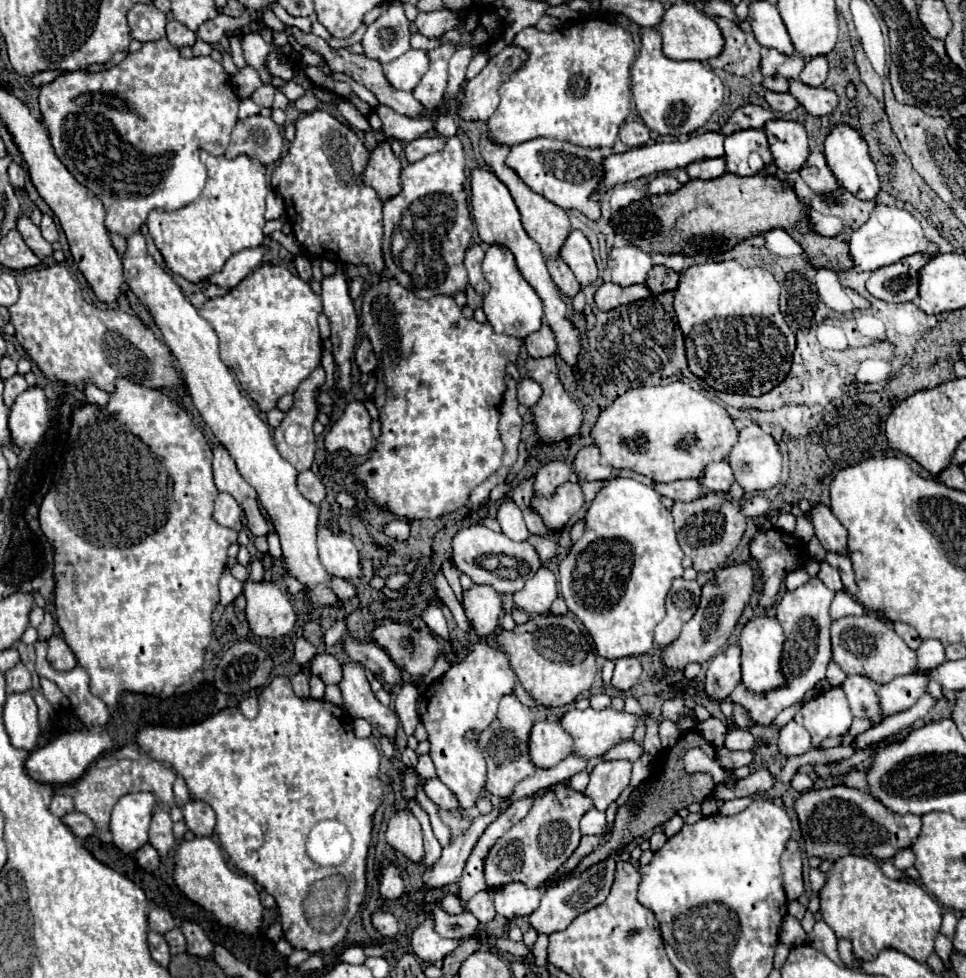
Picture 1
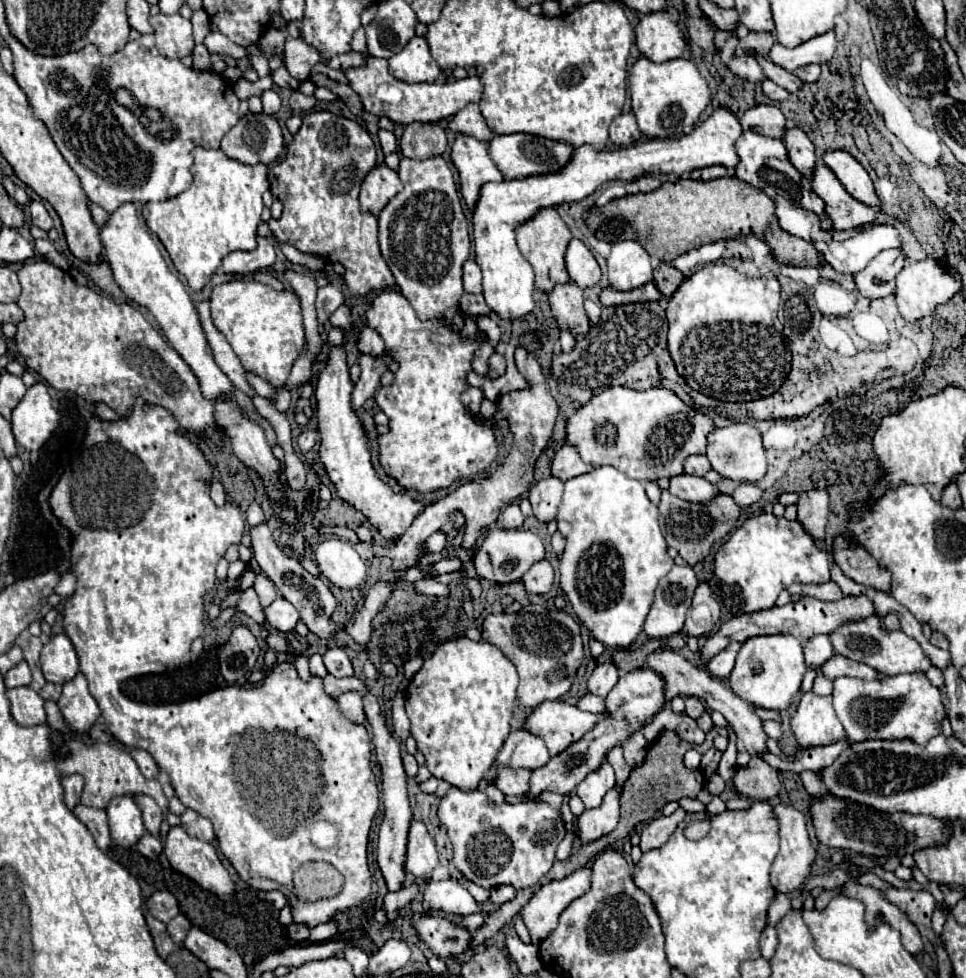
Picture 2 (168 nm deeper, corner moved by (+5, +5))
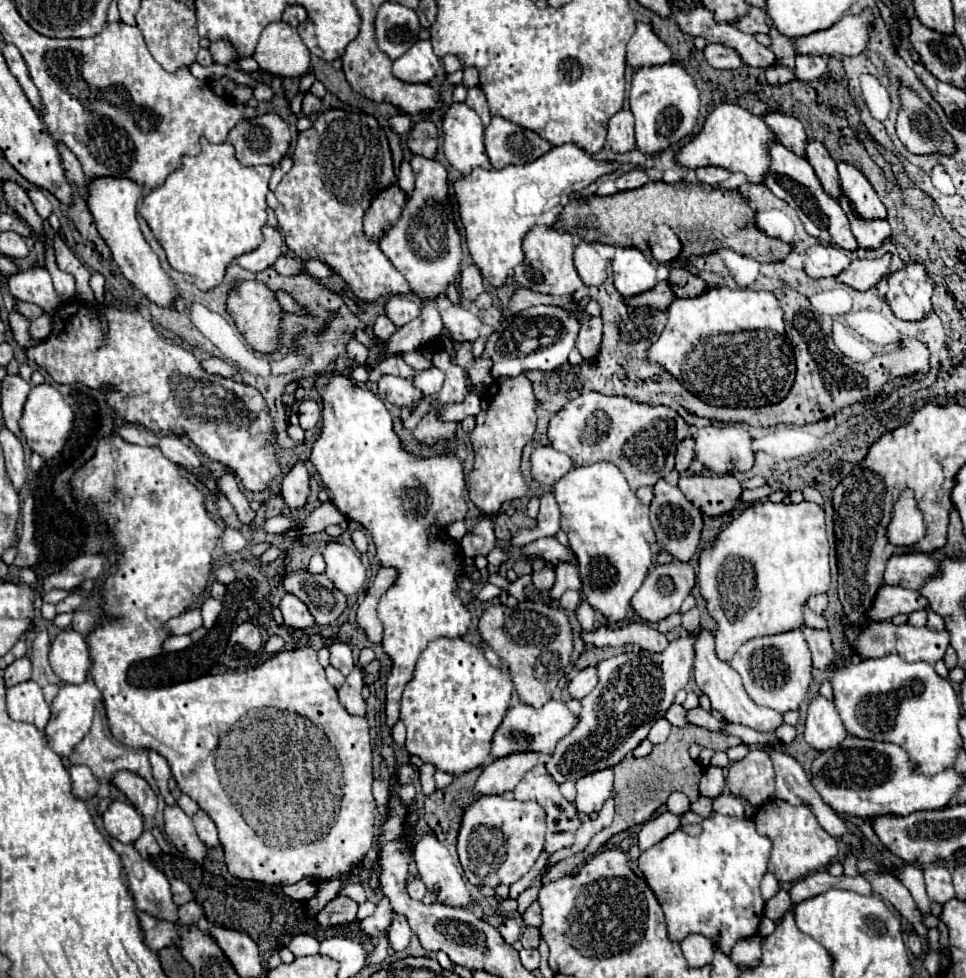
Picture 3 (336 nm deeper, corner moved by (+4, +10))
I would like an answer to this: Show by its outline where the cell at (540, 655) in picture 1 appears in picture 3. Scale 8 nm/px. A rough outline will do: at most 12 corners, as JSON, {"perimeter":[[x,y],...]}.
{"perimeter":[[490,605],[482,641],[522,703],[552,699],[572,655],[564,611]]}

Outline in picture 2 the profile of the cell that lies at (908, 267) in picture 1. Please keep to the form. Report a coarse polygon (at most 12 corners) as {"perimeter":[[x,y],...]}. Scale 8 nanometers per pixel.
{"perimeter":[[899,250],[879,252],[855,274],[865,298],[895,292],[895,276],[905,266]]}

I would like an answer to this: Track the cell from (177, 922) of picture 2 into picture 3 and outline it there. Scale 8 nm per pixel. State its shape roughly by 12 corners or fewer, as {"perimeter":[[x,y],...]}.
{"perimeter":[[196,901],[180,905],[180,923],[198,923],[202,907]]}

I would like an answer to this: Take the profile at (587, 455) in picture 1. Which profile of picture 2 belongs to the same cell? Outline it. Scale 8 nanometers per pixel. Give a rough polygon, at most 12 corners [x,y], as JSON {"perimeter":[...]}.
{"perimeter":[[565,444],[551,462],[551,474],[569,480],[591,472],[575,446]]}

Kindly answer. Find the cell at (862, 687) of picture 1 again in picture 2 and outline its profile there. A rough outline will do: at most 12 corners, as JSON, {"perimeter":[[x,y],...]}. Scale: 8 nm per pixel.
{"perimeter":[[925,674],[841,676],[833,706],[849,742],[941,732]]}

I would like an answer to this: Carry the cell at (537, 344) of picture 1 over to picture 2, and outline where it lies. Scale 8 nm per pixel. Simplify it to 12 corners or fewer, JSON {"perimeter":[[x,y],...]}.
{"perimeter":[[501,354],[489,358],[489,378],[505,372],[505,358]]}

